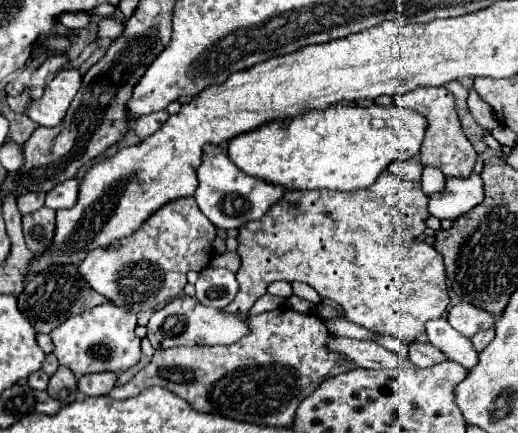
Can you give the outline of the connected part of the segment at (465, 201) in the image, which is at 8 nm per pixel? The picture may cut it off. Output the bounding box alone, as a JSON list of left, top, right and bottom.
[428,172,484,220]

